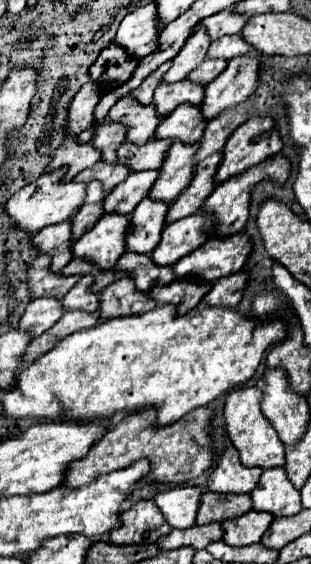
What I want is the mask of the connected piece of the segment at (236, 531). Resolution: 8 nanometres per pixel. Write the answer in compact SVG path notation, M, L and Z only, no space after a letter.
M254 510L246 512L240 518L226 520L226 522L222 522L224 542L230 546L256 544L256 542L260 542L260 538L264 536L264 532L268 530L272 520L274 520L274 516L270 516L268 512L254 512Z

